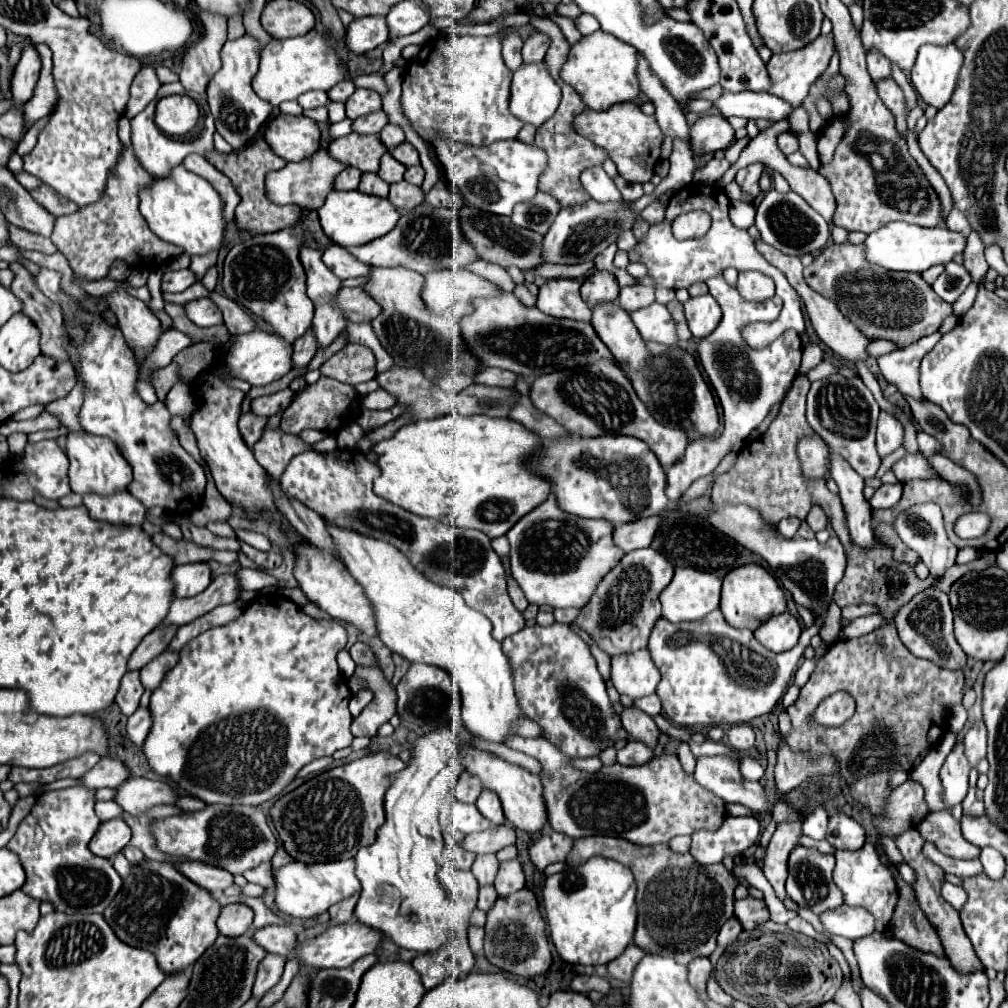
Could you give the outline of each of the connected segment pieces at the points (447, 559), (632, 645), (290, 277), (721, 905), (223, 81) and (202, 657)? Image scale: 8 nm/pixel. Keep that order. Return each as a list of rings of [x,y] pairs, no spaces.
[[[348,449],[348,461],[344,461],[338,453],[304,451],[288,463],[280,479],[280,489],[288,499],[304,503],[336,527],[388,541],[400,549],[416,571],[432,583],[454,587],[468,607],[484,613],[492,621],[492,635],[498,641],[524,629],[524,617],[508,597],[504,567],[492,549],[490,539],[474,529],[454,529],[436,519],[418,517],[376,497],[372,493],[372,481],[376,475],[378,465],[368,461],[358,449]]]
[[[646,547],[626,553],[620,563],[598,583],[590,601],[580,609],[580,617],[572,621],[580,631],[588,633],[606,655],[618,657],[644,649],[654,623],[660,619],[658,595],[672,581],[674,567],[658,551]]]
[[[300,225],[268,235],[256,235],[228,251],[222,277],[226,295],[260,317],[274,335],[282,337],[290,345],[308,331],[314,317],[314,303],[306,295],[306,275],[298,259],[302,243],[304,233]]]
[[[582,837],[576,839],[566,857],[570,867],[582,865],[592,857],[614,859],[630,867],[638,893],[638,925],[634,943],[644,951],[666,955],[682,965],[696,957],[710,957],[716,949],[720,927],[732,917],[736,881],[724,865],[698,865],[690,853],[674,853],[668,845],[642,847],[618,837]]]
[[[244,35],[236,41],[226,41],[222,47],[222,69],[212,77],[208,85],[208,105],[216,119],[216,131],[232,145],[234,151],[244,149],[272,113],[272,105],[260,99],[252,89],[252,79],[256,77],[258,61],[258,43],[252,37]]]
[[[270,593],[262,595],[256,601],[252,601],[246,611],[228,625],[212,627],[204,631],[200,637],[196,637],[192,643],[188,643],[180,651],[180,661],[174,669],[170,669],[160,683],[160,687],[150,697],[150,715],[152,715],[152,729],[144,741],[144,755],[148,759],[148,765],[154,773],[168,777],[174,781],[184,793],[202,799],[204,803],[244,803],[244,805],[262,805],[266,801],[276,799],[296,777],[296,773],[310,761],[334,755],[334,751],[350,747],[352,733],[350,733],[350,721],[352,715],[348,711],[348,701],[352,697],[346,677],[340,673],[336,665],[336,655],[346,647],[346,629],[336,619],[314,619],[306,615],[294,601],[284,597],[282,593]]]

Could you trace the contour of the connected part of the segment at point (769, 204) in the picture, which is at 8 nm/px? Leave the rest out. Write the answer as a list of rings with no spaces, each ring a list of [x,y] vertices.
[[[768,191],[756,209],[756,227],[766,243],[794,257],[802,257],[808,253],[818,255],[830,241],[830,225],[812,207],[808,207],[806,201],[802,201],[802,197],[796,195],[794,191],[788,193]]]

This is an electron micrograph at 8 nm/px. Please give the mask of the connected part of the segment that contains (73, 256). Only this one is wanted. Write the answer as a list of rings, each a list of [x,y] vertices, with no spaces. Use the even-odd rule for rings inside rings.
[[[124,147],[122,157],[108,179],[106,197],[100,201],[78,209],[72,215],[64,215],[56,219],[52,231],[52,243],[58,251],[68,259],[74,275],[84,279],[102,279],[110,273],[116,261],[124,261],[130,267],[144,267],[144,269],[158,269],[164,265],[166,259],[178,257],[180,249],[158,239],[146,225],[144,217],[140,217],[140,199],[138,193],[142,187],[150,187],[152,177],[142,169],[136,161],[132,147]]]

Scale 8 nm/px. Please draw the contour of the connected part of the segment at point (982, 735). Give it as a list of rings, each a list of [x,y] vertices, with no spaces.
[[[984,723],[974,725],[964,737],[964,755],[970,761],[970,767],[976,769],[978,761],[986,757],[986,727]]]

